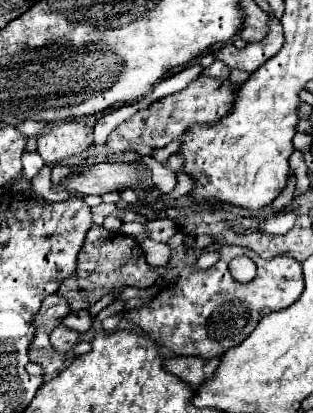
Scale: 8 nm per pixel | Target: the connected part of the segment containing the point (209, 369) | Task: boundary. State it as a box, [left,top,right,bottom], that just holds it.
[163,356,219,388]

